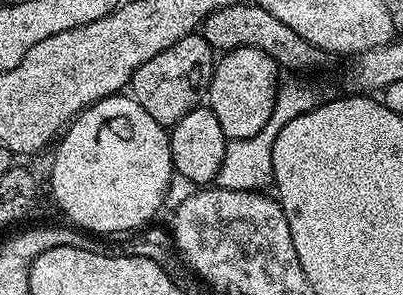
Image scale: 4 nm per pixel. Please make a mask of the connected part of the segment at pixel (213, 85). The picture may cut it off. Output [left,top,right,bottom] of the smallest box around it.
[207,46,281,140]

